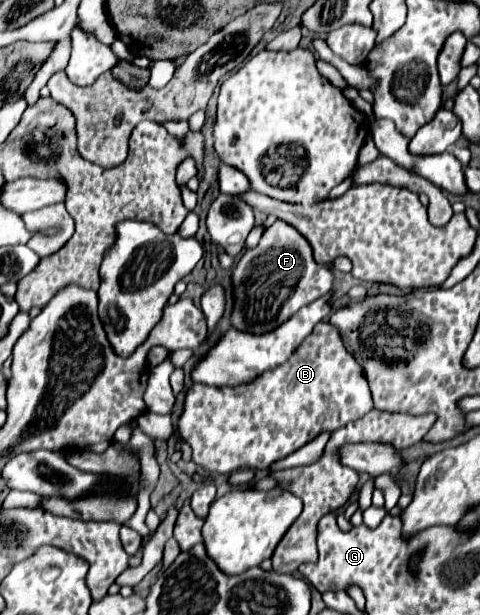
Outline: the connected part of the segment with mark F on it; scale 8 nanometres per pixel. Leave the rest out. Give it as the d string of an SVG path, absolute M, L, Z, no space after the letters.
M275 221L265 229L261 241L253 249L245 249L239 263L231 271L233 311L231 327L245 333L267 333L291 319L303 305L325 295L333 287L333 271L317 265L309 241L289 223Z

